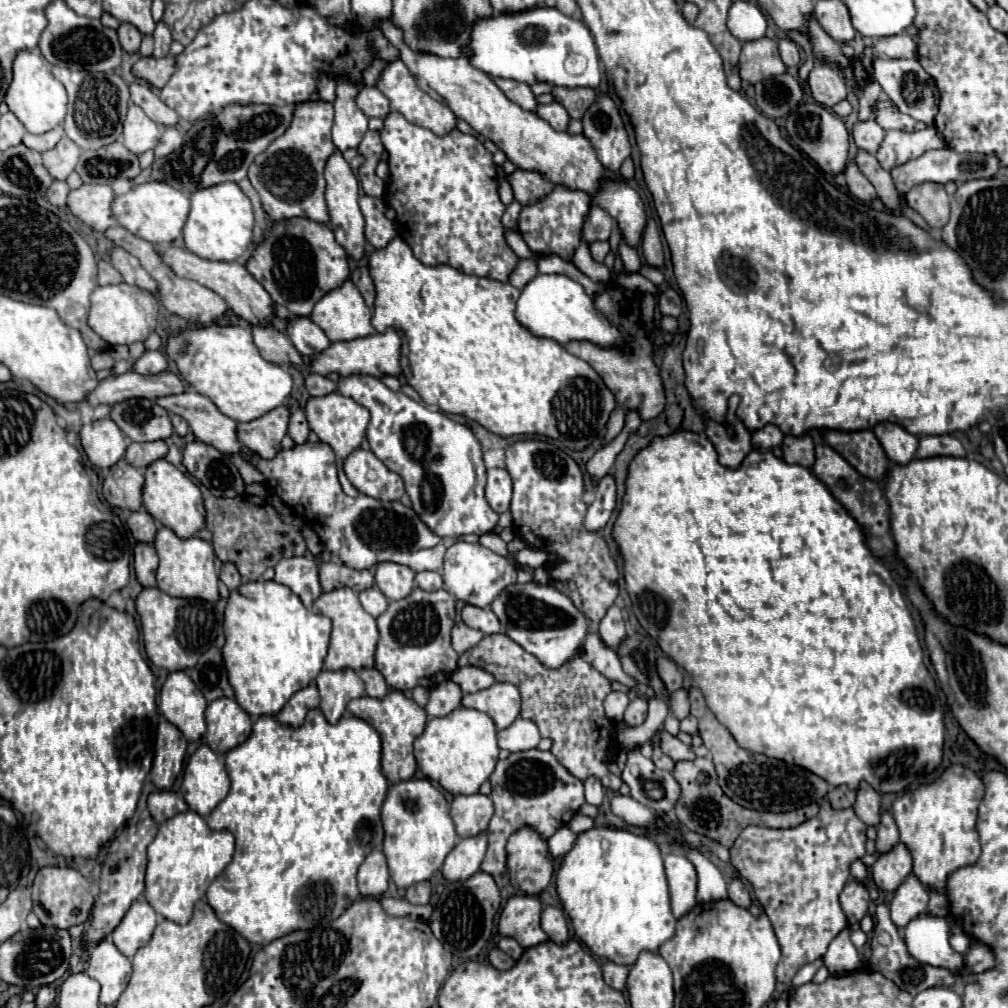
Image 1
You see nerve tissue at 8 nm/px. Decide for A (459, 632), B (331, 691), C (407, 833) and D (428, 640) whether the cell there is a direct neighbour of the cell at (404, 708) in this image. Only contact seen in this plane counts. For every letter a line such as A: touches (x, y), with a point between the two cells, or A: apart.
A: apart
B: touches (350, 701)
C: touches (401, 781)
D: touches (397, 689)

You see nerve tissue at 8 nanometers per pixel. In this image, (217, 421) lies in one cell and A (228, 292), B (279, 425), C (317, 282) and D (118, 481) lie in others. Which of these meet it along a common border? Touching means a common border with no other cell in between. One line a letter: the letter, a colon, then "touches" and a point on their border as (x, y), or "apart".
A: apart
B: touches (237, 436)
C: apart
D: apart

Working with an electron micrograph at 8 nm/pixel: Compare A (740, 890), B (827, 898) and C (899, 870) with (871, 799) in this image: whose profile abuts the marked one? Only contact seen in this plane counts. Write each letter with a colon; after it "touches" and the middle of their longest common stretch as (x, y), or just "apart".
A: apart
B: touches (859, 817)
C: apart

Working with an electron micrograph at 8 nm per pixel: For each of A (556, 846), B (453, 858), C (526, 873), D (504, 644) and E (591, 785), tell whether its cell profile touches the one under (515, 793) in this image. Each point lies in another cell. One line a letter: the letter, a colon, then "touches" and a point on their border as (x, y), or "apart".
A: touches (556, 831)
B: touches (486, 849)
C: touches (514, 833)
D: touches (565, 767)
E: touches (583, 790)

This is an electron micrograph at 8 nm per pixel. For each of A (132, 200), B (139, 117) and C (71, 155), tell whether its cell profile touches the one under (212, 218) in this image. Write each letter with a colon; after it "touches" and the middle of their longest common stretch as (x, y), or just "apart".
A: touches (187, 216)
B: apart
C: apart

